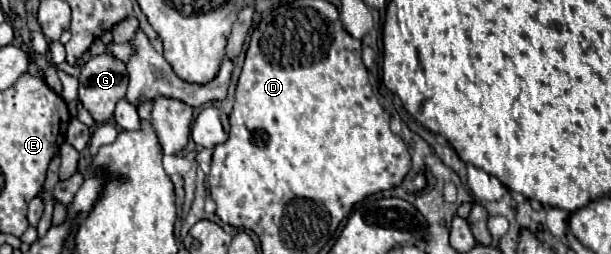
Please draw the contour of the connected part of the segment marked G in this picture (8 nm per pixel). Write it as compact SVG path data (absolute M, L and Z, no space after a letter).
M100 54L86 62L78 80L78 98L82 106L92 114L92 118L98 124L112 120L116 104L126 96L126 64L112 54Z

